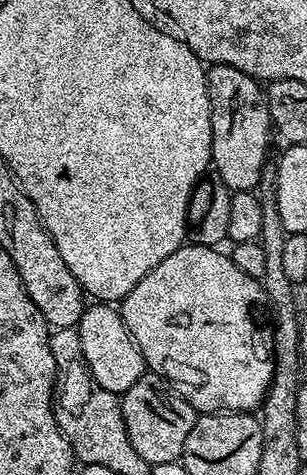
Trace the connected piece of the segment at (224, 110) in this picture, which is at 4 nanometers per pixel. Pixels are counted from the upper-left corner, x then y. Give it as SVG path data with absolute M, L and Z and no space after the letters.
M223 63L213 64L206 72L206 84L208 85L208 93L210 94L210 120L212 121L212 145L210 146L210 157L212 160L212 167L217 178L224 181L224 185L231 193L236 191L254 191L257 188L259 181L262 180L264 168L262 166L266 163L266 146L270 143L270 135L272 139L272 124L270 122L270 114L264 102L264 87L259 80L253 79L248 73L240 73L240 69L232 69Z

